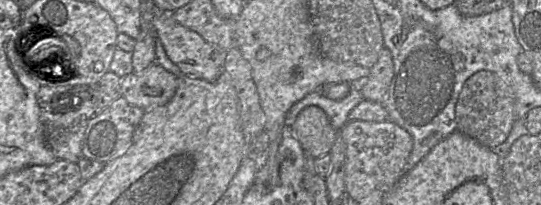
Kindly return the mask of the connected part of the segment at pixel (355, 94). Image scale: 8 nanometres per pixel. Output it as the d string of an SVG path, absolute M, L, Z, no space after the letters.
M362 78L359 81L350 83L351 89L349 94L341 100L332 100L320 91L306 95L290 108L286 116L286 124L291 125L304 108L314 105L320 107L327 114L331 125L340 132L349 121L349 113L364 100L361 94L361 87L366 80L367 78Z

